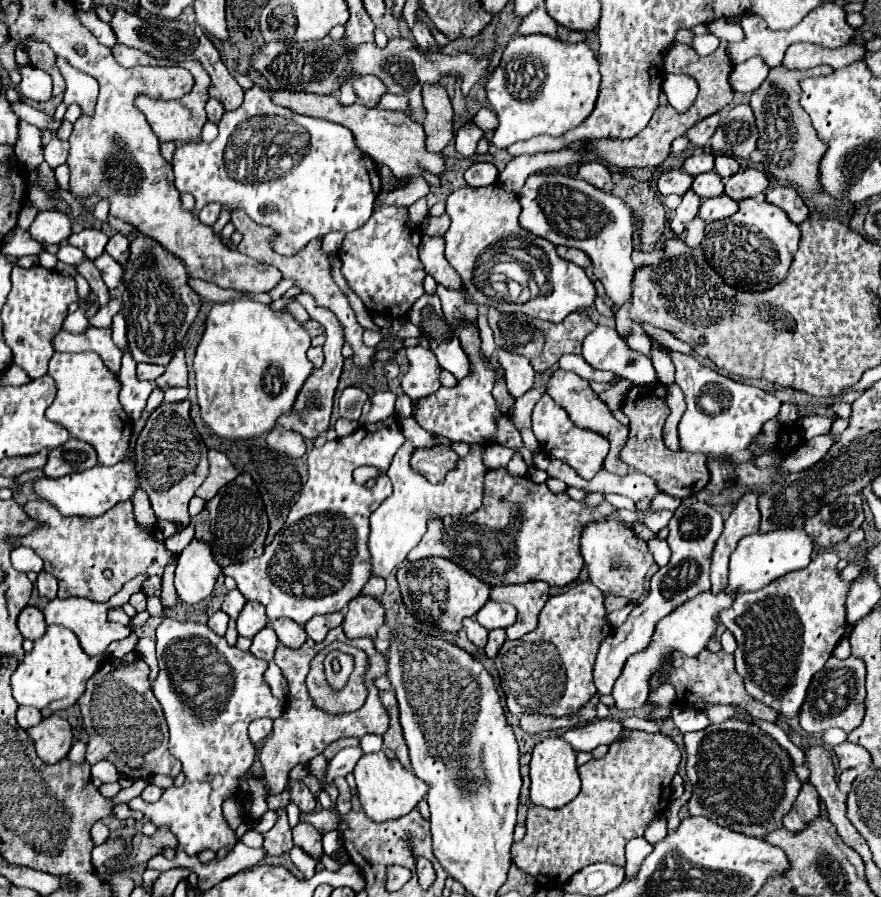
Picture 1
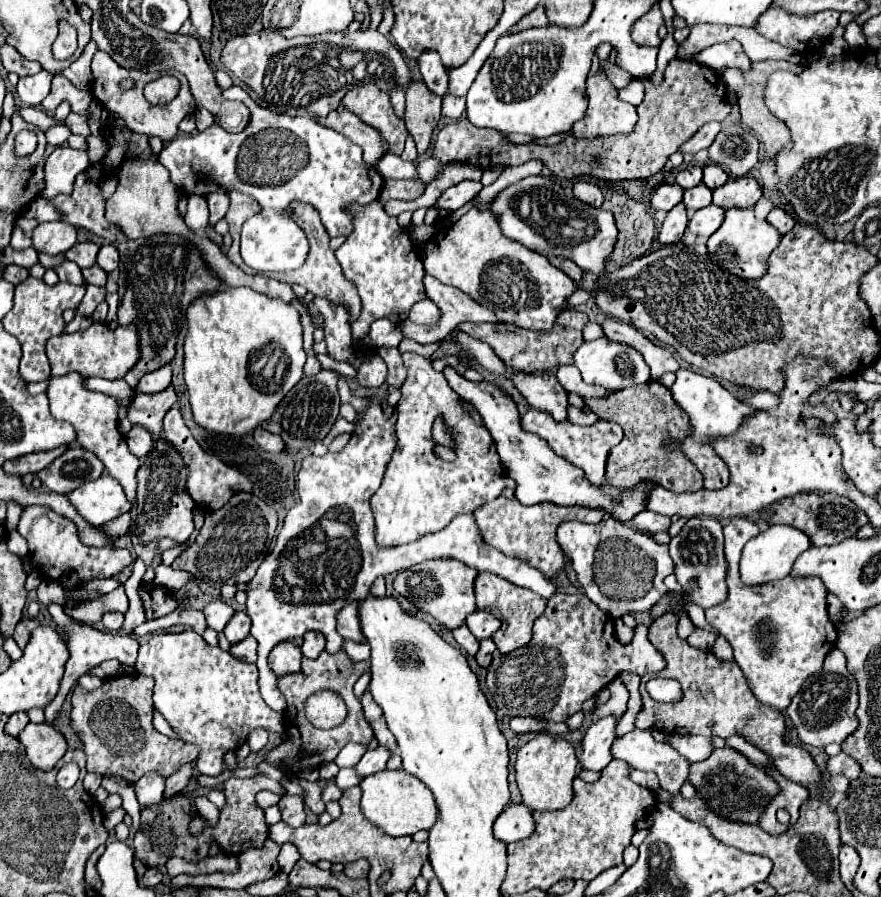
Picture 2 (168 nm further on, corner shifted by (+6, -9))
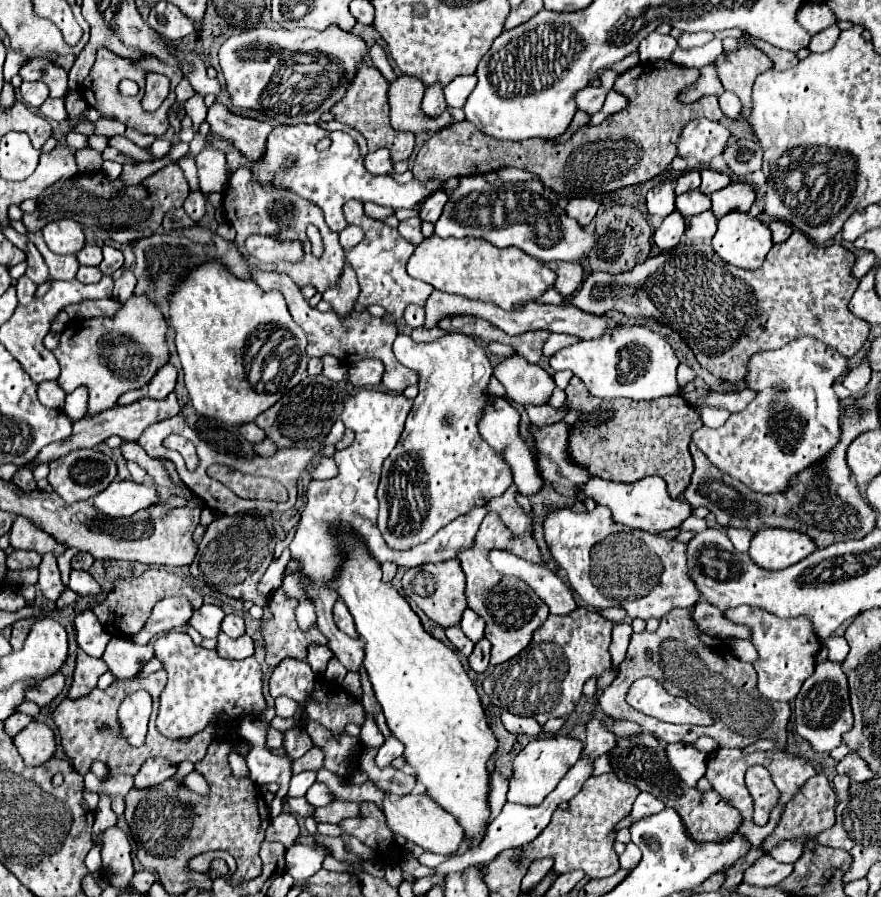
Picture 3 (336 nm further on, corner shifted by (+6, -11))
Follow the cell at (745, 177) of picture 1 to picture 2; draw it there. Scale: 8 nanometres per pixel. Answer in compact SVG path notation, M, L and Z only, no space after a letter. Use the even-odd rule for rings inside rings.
M732 177L714 191L714 205L722 209L752 207L762 197L762 187L754 177Z

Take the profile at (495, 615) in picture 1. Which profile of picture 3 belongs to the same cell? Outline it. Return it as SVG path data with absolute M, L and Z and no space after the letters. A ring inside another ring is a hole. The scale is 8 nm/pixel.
M466 609L466 611L464 611L464 615L462 615L462 619L460 619L460 629L462 629L464 635L466 635L470 641L474 641L474 643L478 643L480 639L484 639L484 621L482 621L482 617L478 617L478 613L474 613L472 609Z

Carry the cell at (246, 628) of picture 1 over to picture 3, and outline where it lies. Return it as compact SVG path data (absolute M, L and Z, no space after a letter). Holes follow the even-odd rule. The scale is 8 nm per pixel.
M226 615L226 619L222 621L222 631L232 637L232 639L238 639L246 633L246 627L244 627L244 617L242 615Z

